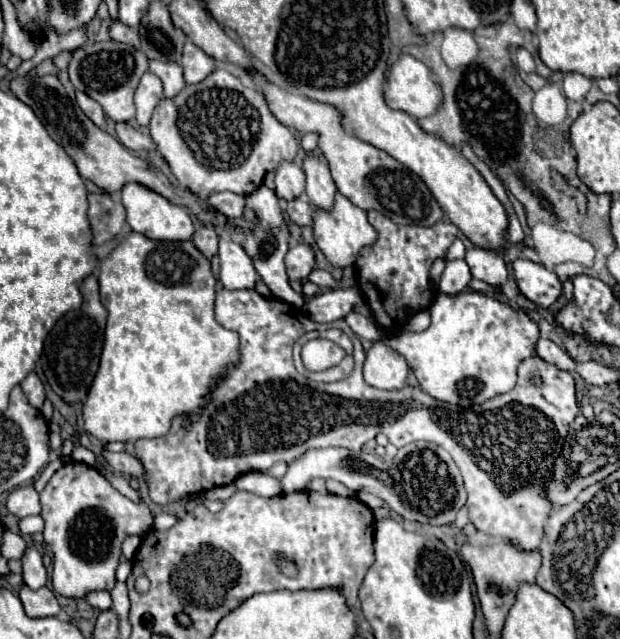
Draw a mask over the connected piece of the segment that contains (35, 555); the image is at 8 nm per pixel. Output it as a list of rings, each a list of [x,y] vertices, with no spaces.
[[[29,545],[23,555],[23,581],[31,589],[39,589],[47,583],[47,569],[43,565],[43,555],[35,545]]]

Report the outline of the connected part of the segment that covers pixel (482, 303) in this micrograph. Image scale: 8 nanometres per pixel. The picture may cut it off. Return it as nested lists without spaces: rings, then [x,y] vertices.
[[[467,291],[457,295],[439,293],[433,305],[429,307],[429,313],[431,313],[431,327],[425,329],[423,333],[383,331],[381,341],[385,345],[391,345],[407,359],[421,389],[439,401],[469,407],[469,405],[481,405],[487,399],[493,399],[495,395],[507,393],[513,389],[517,381],[519,363],[527,357],[537,355],[535,343],[539,339],[539,325],[525,311],[521,309],[517,311],[513,305],[501,303],[495,297],[483,295],[479,291]]]

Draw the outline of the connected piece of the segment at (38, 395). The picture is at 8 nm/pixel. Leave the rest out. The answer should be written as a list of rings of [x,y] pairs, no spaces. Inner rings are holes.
[[[29,373],[23,383],[21,383],[21,389],[27,397],[27,401],[35,407],[35,409],[41,409],[43,401],[45,401],[45,389],[43,389],[43,383],[41,379],[37,377],[37,373]]]

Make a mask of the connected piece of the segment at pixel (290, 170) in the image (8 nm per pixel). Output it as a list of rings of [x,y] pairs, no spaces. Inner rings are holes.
[[[281,161],[275,169],[275,193],[285,201],[291,201],[291,197],[299,197],[303,191],[303,169],[299,169],[299,165],[295,165],[293,161]]]

